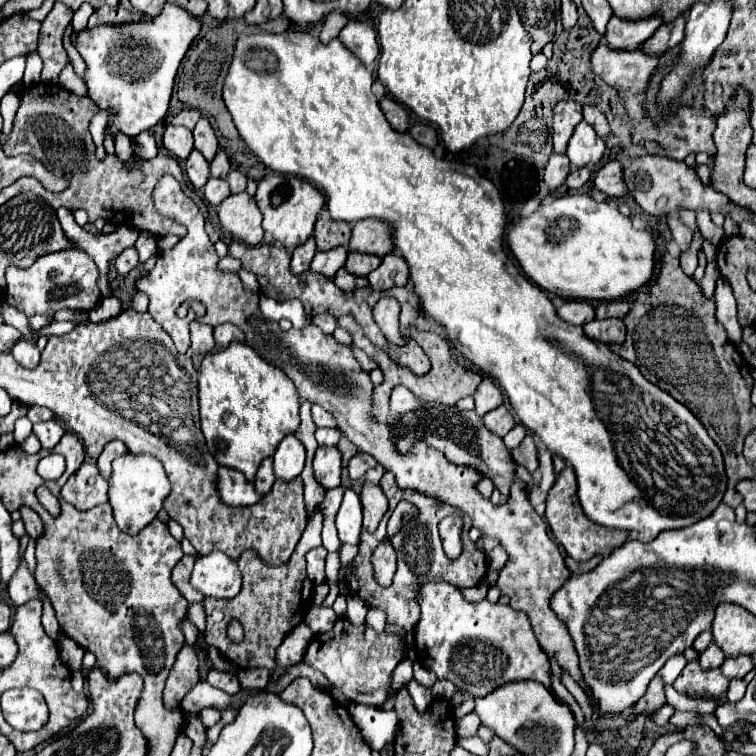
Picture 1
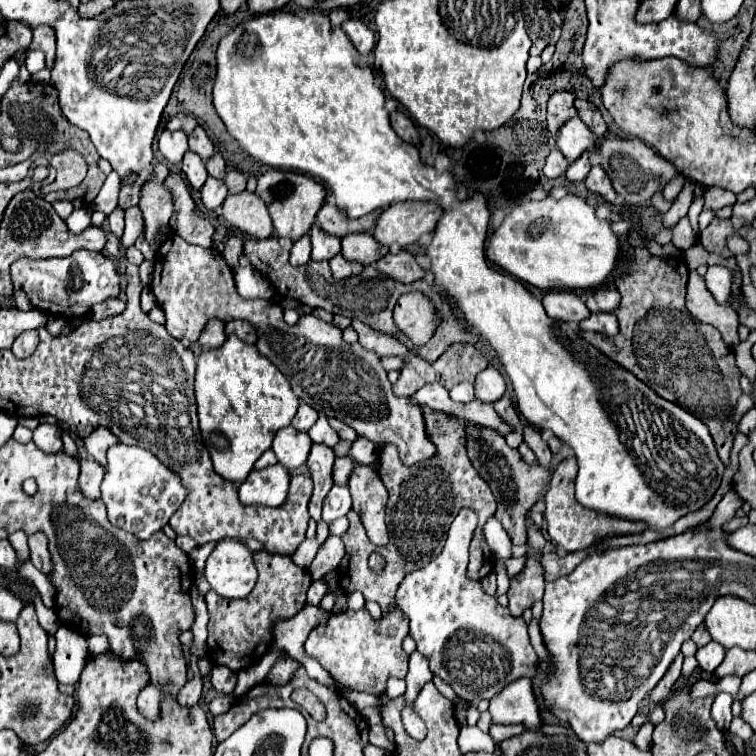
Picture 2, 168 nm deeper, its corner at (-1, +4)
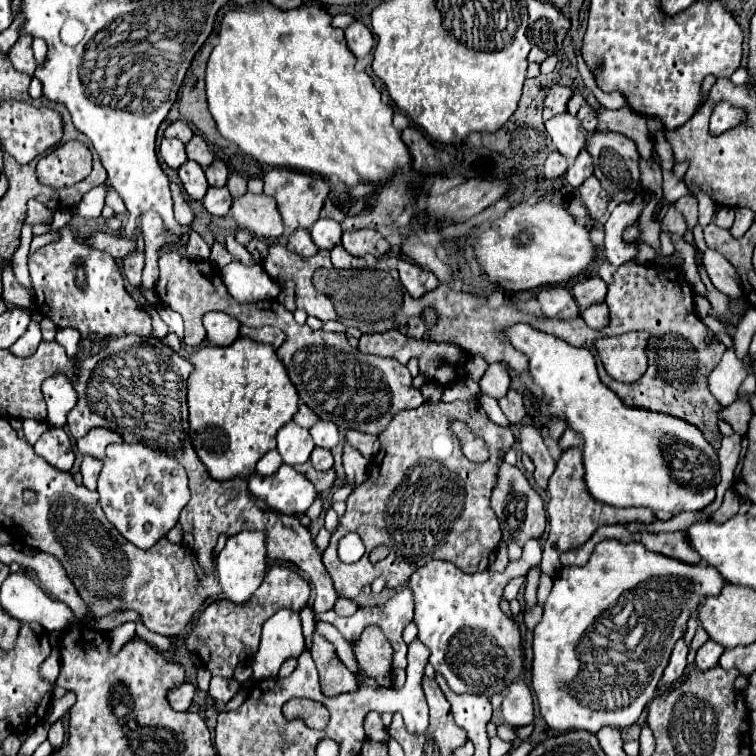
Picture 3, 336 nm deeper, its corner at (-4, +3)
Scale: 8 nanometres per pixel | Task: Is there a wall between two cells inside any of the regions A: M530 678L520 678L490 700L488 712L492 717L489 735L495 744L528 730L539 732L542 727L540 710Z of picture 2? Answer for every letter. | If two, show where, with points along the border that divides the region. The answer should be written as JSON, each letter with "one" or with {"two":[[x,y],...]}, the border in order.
{"A":{"two":[[493,724],[519,723],[528,729]]}}

